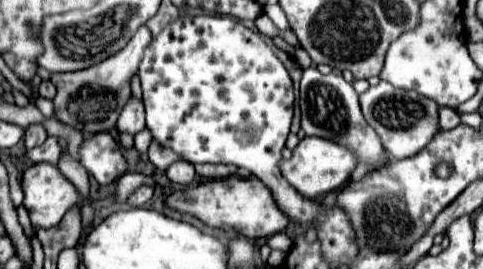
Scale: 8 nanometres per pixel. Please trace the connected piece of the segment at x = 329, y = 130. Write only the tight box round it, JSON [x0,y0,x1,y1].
[299,65,385,165]

